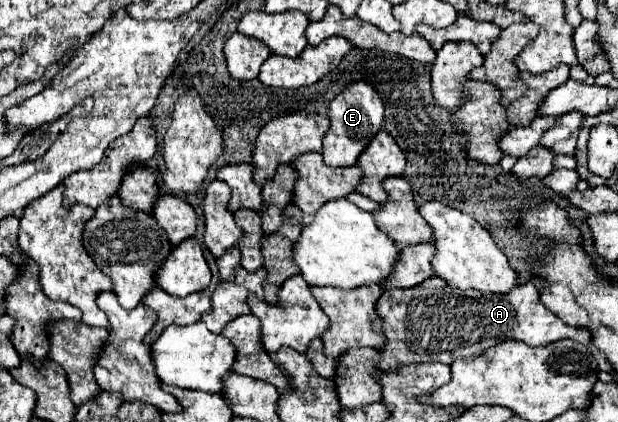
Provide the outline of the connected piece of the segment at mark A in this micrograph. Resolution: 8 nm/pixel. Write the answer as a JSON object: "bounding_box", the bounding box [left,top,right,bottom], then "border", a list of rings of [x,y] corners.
{"bounding_box":[374,276,592,372],"border":[[[436,276],[406,290],[386,290],[376,306],[378,316],[382,318],[386,346],[380,348],[380,362],[374,362],[374,366],[378,370],[394,372],[398,364],[410,362],[452,364],[454,360],[482,354],[486,348],[508,340],[520,340],[528,346],[542,346],[562,338],[590,344],[592,334],[586,328],[570,326],[552,314],[540,302],[538,290],[540,288],[534,282],[514,286],[508,294],[456,290],[442,284]]]}

